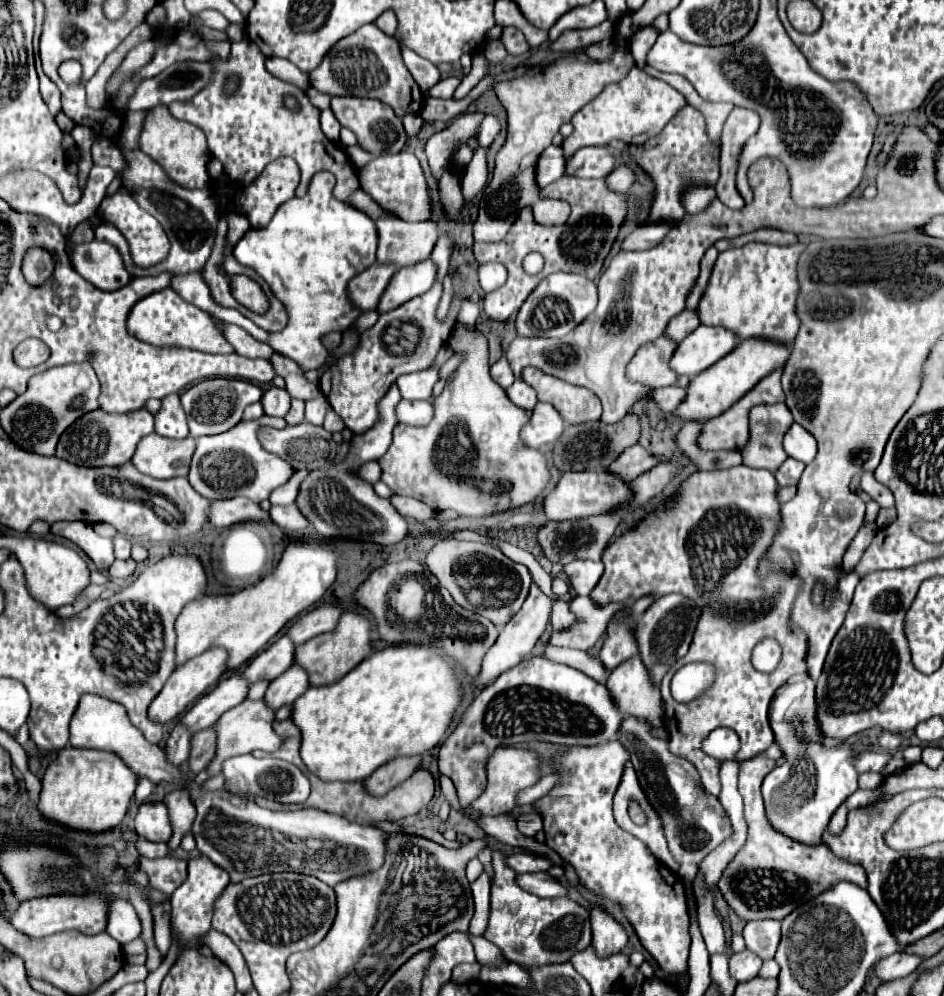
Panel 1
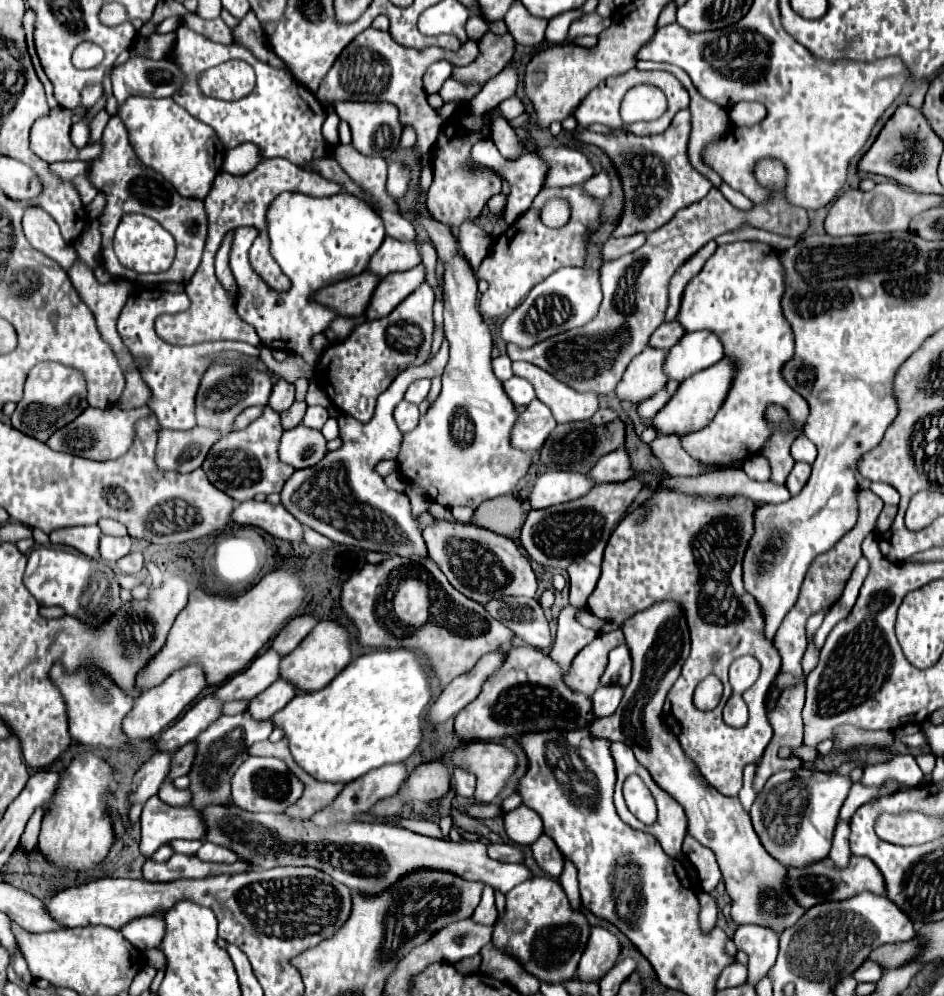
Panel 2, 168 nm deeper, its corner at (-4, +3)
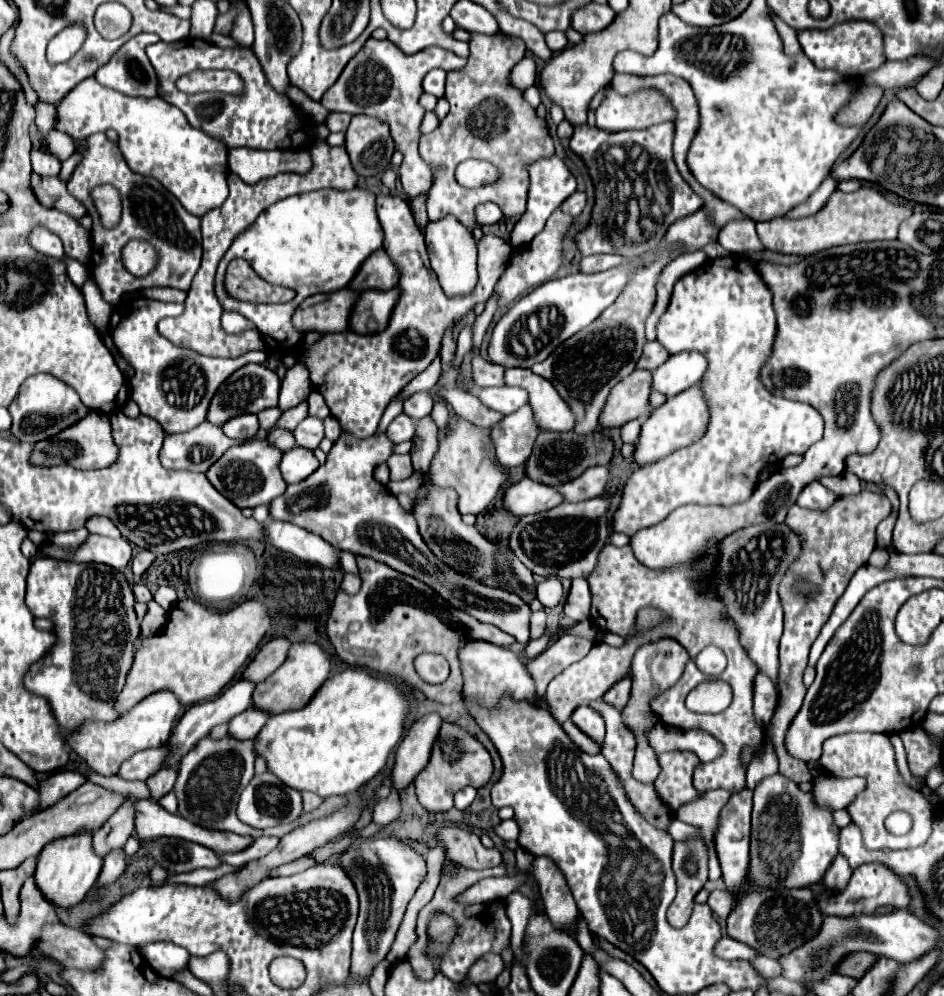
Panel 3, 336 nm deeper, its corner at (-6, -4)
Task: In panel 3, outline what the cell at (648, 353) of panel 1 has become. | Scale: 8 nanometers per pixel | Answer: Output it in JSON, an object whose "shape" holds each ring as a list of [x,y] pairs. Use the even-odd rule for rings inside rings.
{"shape":[[[636,369],[624,381],[620,381],[620,385],[616,385],[616,389],[612,389],[612,393],[608,395],[604,413],[600,415],[600,425],[604,429],[622,427],[632,419],[646,417],[650,413],[650,393],[652,371]]]}

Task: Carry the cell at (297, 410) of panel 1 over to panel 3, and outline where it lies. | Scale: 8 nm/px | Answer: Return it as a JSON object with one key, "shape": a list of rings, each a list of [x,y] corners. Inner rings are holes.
{"shape":[[[274,429],[268,435],[268,441],[272,441],[272,445],[280,447],[282,451],[288,451],[288,449],[292,449],[296,445],[294,443],[294,433],[292,431],[286,431],[286,429]]]}

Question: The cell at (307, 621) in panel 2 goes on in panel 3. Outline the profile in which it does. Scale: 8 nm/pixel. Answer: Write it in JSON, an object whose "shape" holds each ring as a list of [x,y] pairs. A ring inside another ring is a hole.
{"shape":[[[278,637],[278,639],[270,639],[258,653],[256,657],[250,661],[250,665],[244,669],[244,679],[252,677],[252,681],[264,681],[266,677],[270,677],[270,673],[274,673],[288,657],[292,643],[286,637]]]}

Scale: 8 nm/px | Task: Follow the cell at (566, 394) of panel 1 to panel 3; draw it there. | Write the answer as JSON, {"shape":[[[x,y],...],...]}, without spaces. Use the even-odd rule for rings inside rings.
{"shape":[[[512,367],[506,369],[506,385],[524,387],[530,395],[530,407],[536,413],[536,421],[548,431],[572,431],[576,425],[576,415],[568,403],[556,393],[554,385],[544,377],[532,373],[530,369]]]}

